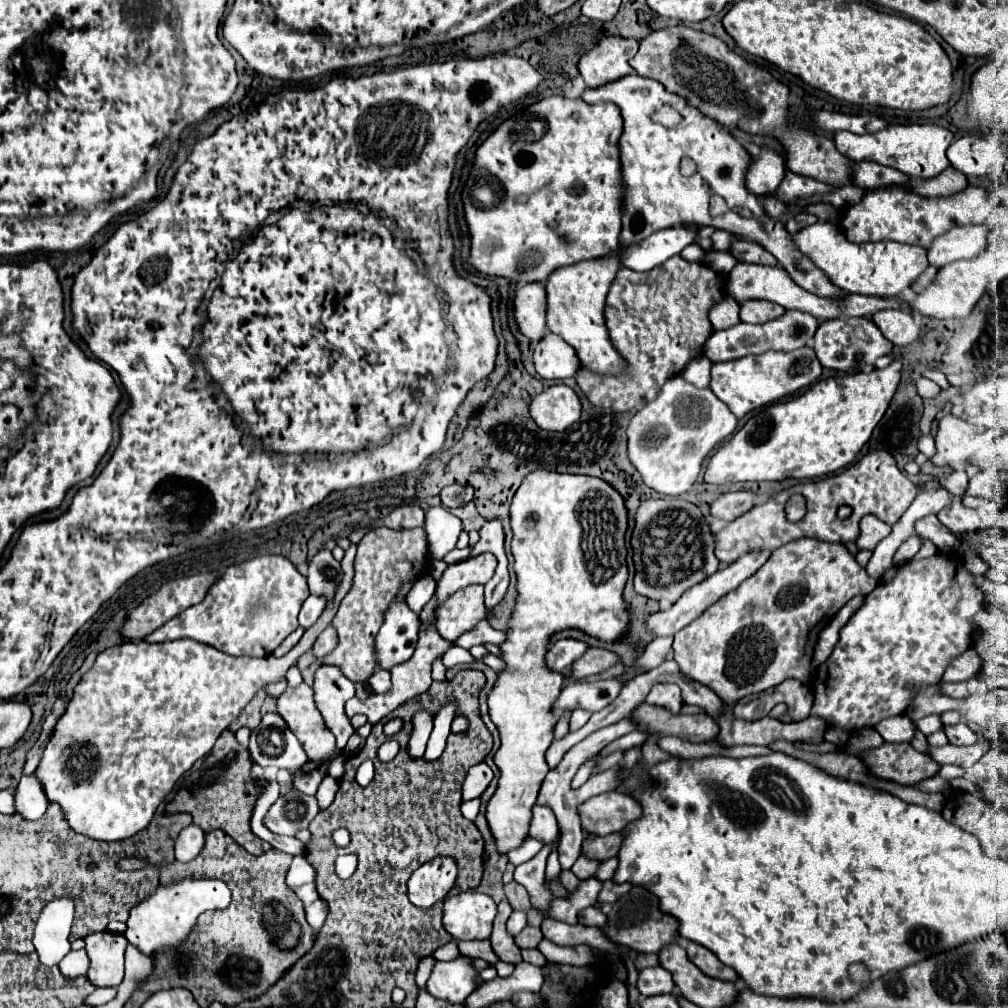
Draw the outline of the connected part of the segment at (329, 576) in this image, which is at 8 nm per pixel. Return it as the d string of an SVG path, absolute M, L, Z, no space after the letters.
M320 550L308 564L308 586L316 596L324 596L328 604L332 604L336 590L342 582L342 566L332 556L330 550Z

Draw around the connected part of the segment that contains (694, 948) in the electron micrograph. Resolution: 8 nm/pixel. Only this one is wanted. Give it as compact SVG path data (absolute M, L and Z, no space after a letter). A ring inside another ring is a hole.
M688 942L688 944L686 944L686 952L688 952L688 958L690 958L706 976L712 976L712 978L718 978L718 980L732 980L732 982L738 978L738 974L736 974L730 966L722 964L722 962L714 956L714 952L710 952L708 948L702 948L700 944Z

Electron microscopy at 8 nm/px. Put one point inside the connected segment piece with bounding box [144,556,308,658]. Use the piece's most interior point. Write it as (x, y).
(252, 608)

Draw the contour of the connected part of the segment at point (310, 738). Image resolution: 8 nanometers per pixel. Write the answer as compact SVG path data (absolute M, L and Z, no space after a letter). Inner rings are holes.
M310 686L286 688L278 696L276 710L288 724L288 728L298 736L306 754L314 762L344 756L344 750L336 748L334 734L322 724L322 714L314 706L314 690Z

